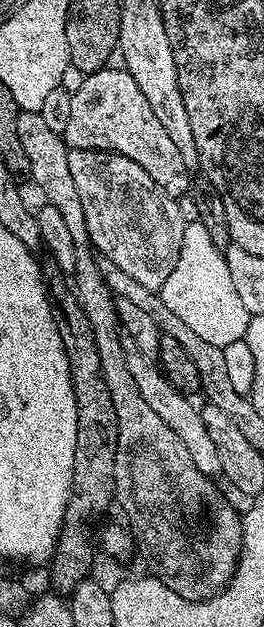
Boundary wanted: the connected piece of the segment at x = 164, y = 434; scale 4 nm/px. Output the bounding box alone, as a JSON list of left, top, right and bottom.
[17,110,242,602]

